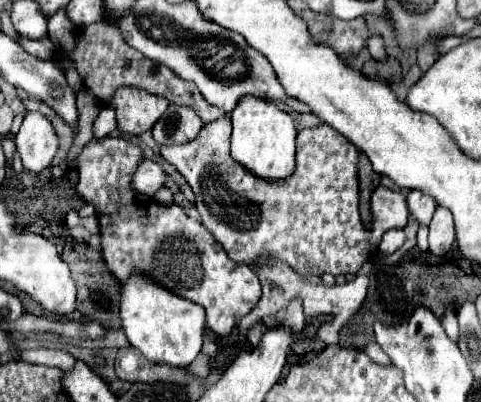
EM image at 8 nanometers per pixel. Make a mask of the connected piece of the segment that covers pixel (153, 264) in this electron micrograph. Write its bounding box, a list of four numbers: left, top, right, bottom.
[75,136,261,336]

